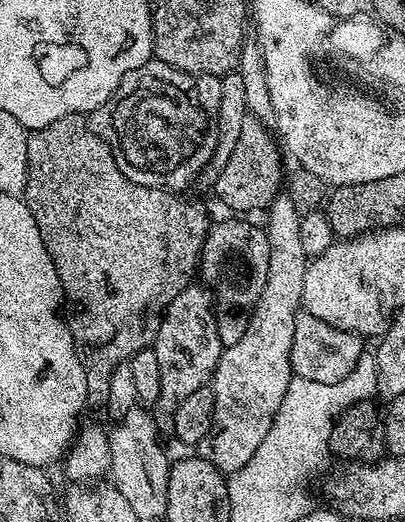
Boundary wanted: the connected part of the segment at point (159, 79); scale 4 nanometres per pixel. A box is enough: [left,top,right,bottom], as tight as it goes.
[89,60,221,192]

